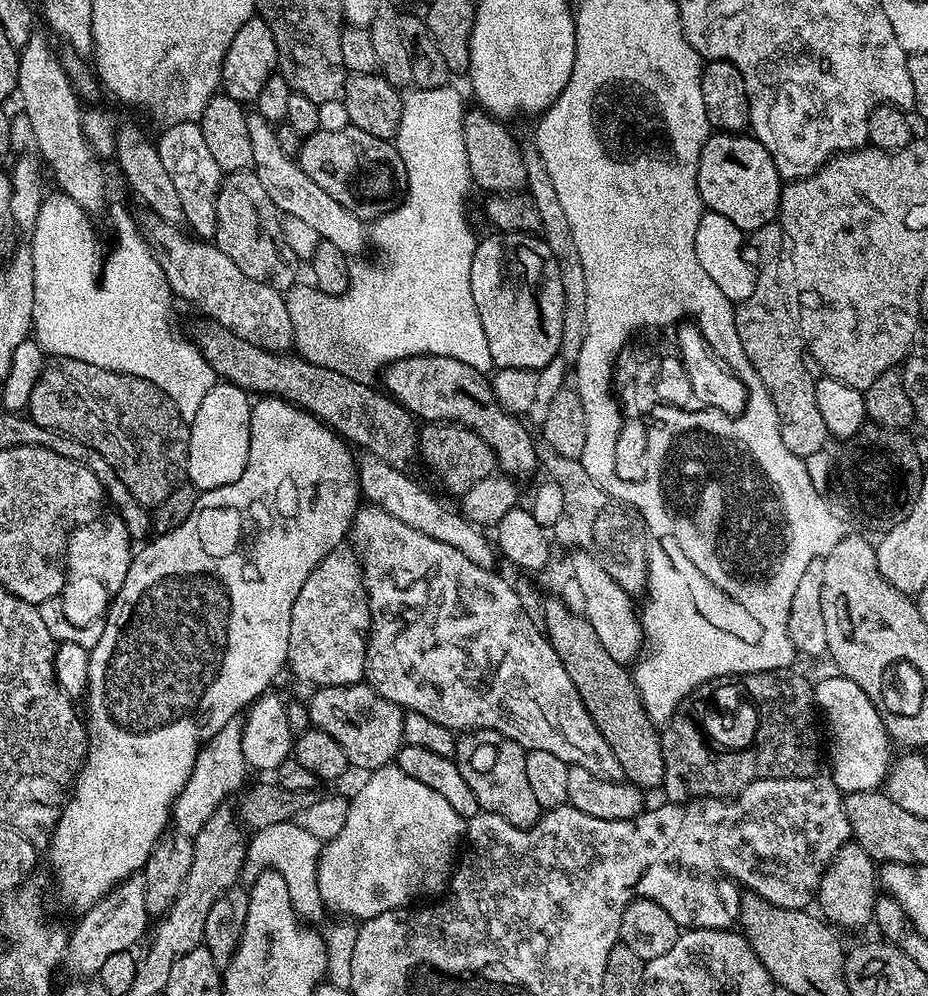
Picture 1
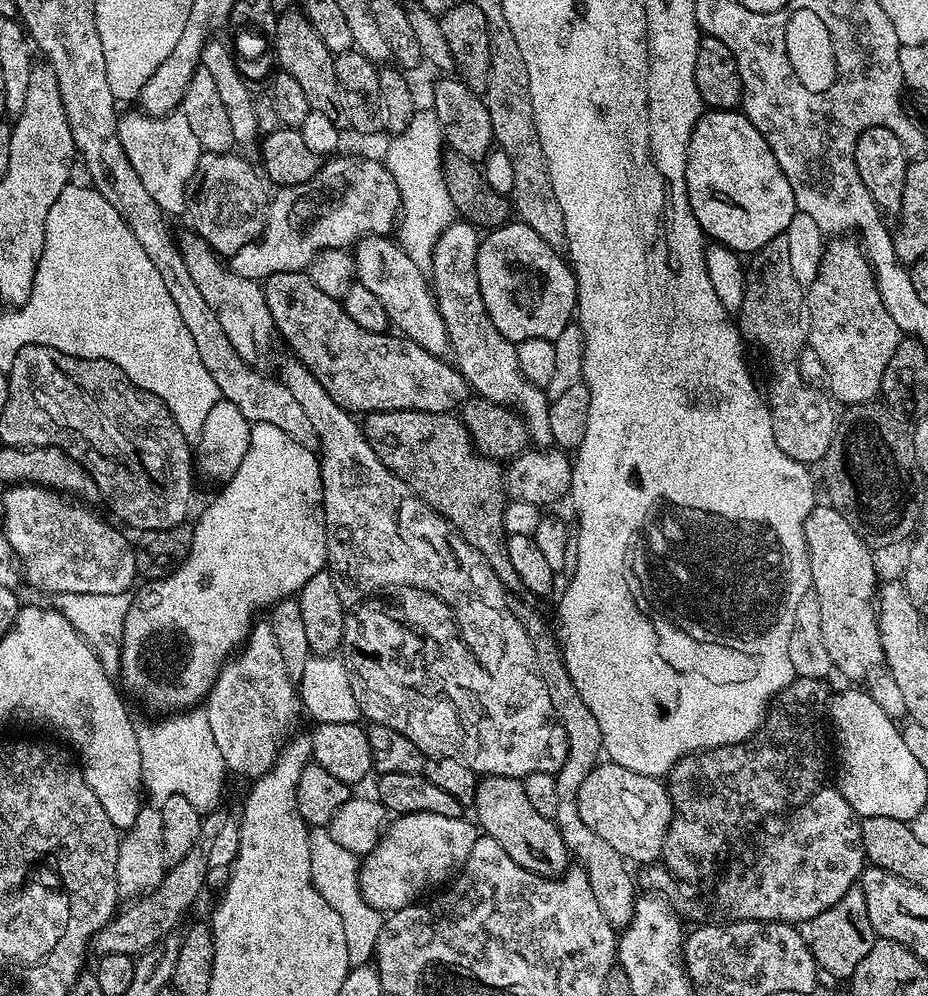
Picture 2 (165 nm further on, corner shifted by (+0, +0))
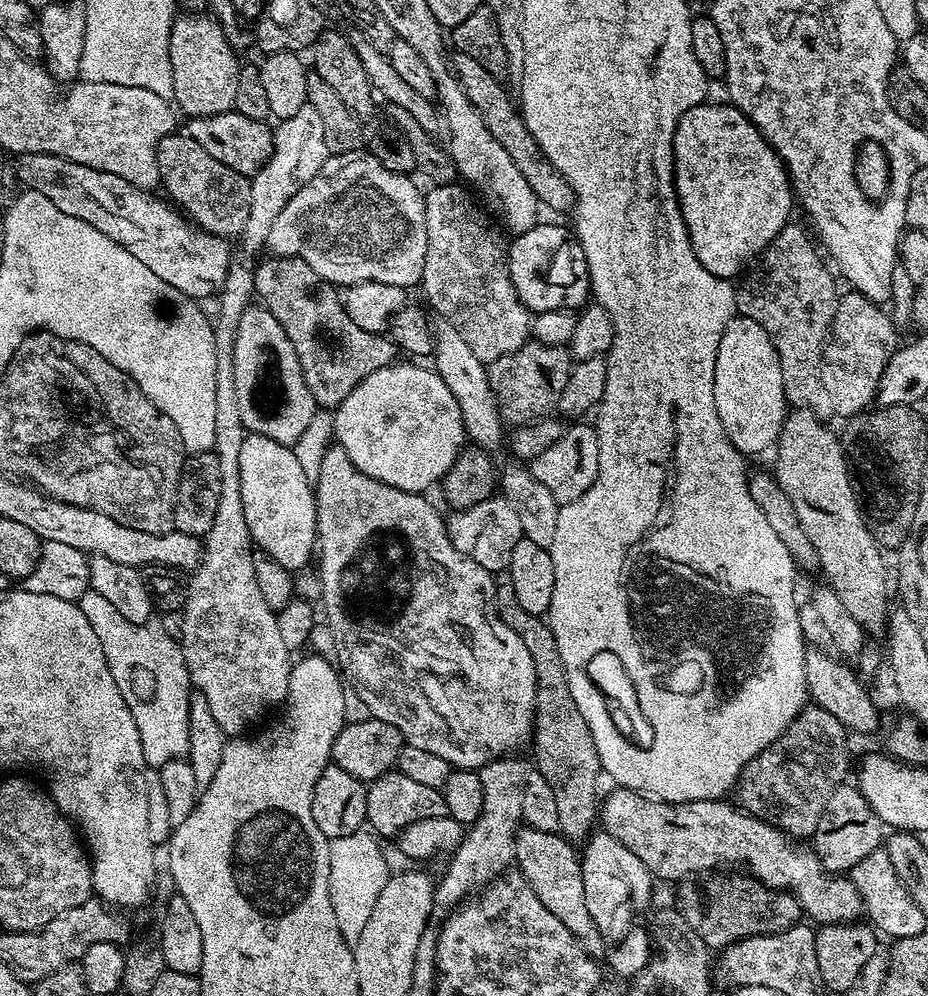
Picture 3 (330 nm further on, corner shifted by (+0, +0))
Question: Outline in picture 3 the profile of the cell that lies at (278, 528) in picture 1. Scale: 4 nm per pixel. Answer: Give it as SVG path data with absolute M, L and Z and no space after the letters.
M245 435L242 454L238 457L238 470L242 482L242 510L246 510L246 526L252 535L253 545L266 553L274 562L289 570L304 568L308 559L313 559L318 544L316 535L316 493L314 484L302 470L293 449L286 444L274 442L274 438Z

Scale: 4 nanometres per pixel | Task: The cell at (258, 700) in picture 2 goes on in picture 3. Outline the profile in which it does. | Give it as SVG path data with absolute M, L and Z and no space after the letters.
M304 104L298 114L290 114L290 118L279 121L272 134L272 153L270 158L260 167L260 171L251 177L250 183L250 218L246 218L243 232L238 237L238 243L244 248L236 248L232 261L228 263L228 273L224 284L218 293L220 309L214 315L212 333L214 334L214 446L212 451L218 458L218 467L222 469L222 491L218 498L218 511L214 514L214 526L202 538L202 559L196 565L187 581L188 597L182 609L180 632L178 639L180 649L186 658L188 679L191 687L206 696L206 703L214 714L218 726L222 726L225 737L236 738L247 733L251 724L256 724L271 708L279 709L287 701L290 674L294 656L288 651L285 640L281 637L277 613L262 598L262 590L258 590L258 578L254 574L252 554L254 545L252 535L246 526L246 510L242 510L242 482L238 470L238 457L242 454L242 442L246 430L242 426L242 413L238 411L238 394L234 390L234 338L238 332L238 318L254 300L254 259L252 252L265 247L268 234L274 224L274 218L282 212L282 206L318 174L318 170L330 153L326 146L326 138L322 134L322 117L314 106Z

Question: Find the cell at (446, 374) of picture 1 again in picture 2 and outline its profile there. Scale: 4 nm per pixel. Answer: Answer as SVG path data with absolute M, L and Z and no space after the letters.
M307 271L276 272L262 284L266 306L270 306L275 331L292 347L291 355L301 360L310 374L322 382L326 394L353 414L370 412L452 412L469 399L470 389L466 378L453 363L443 356L430 354L418 342L403 335L388 332L371 332L357 326L346 314L341 301L318 290Z

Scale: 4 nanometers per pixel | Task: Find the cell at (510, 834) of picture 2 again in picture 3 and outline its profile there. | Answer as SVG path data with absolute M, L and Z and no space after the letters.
M527 826L521 827L514 842L514 864L528 885L538 894L538 902L574 934L576 941L593 958L604 956L602 934L598 934L598 926L594 926L594 918L590 918L590 910L586 906L586 890L582 886L582 870L577 849L565 837L555 832L543 832Z

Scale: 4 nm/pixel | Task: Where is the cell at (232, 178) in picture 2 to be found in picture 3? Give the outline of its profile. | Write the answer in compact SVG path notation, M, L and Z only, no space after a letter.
M187 134L162 138L156 144L156 157L162 188L169 192L167 195L171 203L183 209L196 228L207 232L209 236L239 237L246 218L250 218L252 186L249 177L238 174L238 170L230 170L230 166L222 166L222 162L206 154L206 150L202 150L202 146L198 146L198 142L194 142L194 138Z

